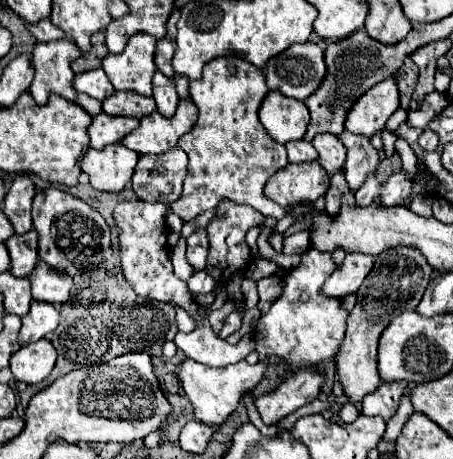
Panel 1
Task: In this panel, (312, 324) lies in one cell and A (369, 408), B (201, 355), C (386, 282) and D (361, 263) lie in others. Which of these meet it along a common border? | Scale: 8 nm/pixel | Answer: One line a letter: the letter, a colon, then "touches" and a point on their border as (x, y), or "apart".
A: apart
B: touches (254, 342)
C: touches (343, 336)
D: touches (323, 284)

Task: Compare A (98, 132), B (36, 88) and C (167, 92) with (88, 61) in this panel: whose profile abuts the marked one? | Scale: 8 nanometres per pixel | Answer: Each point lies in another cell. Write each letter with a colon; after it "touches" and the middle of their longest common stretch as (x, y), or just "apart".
A: apart
B: touches (72, 61)
C: apart

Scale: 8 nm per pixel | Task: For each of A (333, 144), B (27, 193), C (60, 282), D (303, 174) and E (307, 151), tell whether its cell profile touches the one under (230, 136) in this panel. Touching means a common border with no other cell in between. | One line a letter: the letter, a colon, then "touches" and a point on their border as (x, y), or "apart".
A: apart
B: apart
C: apart
D: touches (268, 197)
E: touches (286, 153)

